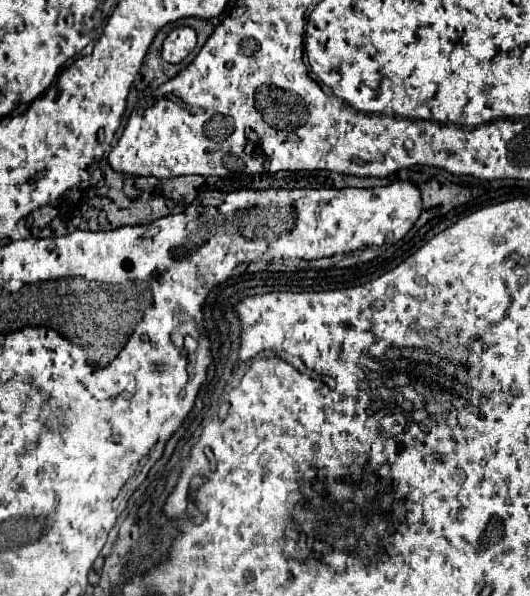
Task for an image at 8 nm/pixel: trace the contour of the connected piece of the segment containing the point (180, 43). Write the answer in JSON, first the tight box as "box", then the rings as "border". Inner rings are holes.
{"box":[162,26,196,64],"border":[[[178,26],[164,40],[162,58],[170,64],[178,64],[194,50],[194,46],[196,46],[196,32],[190,26]]]}

